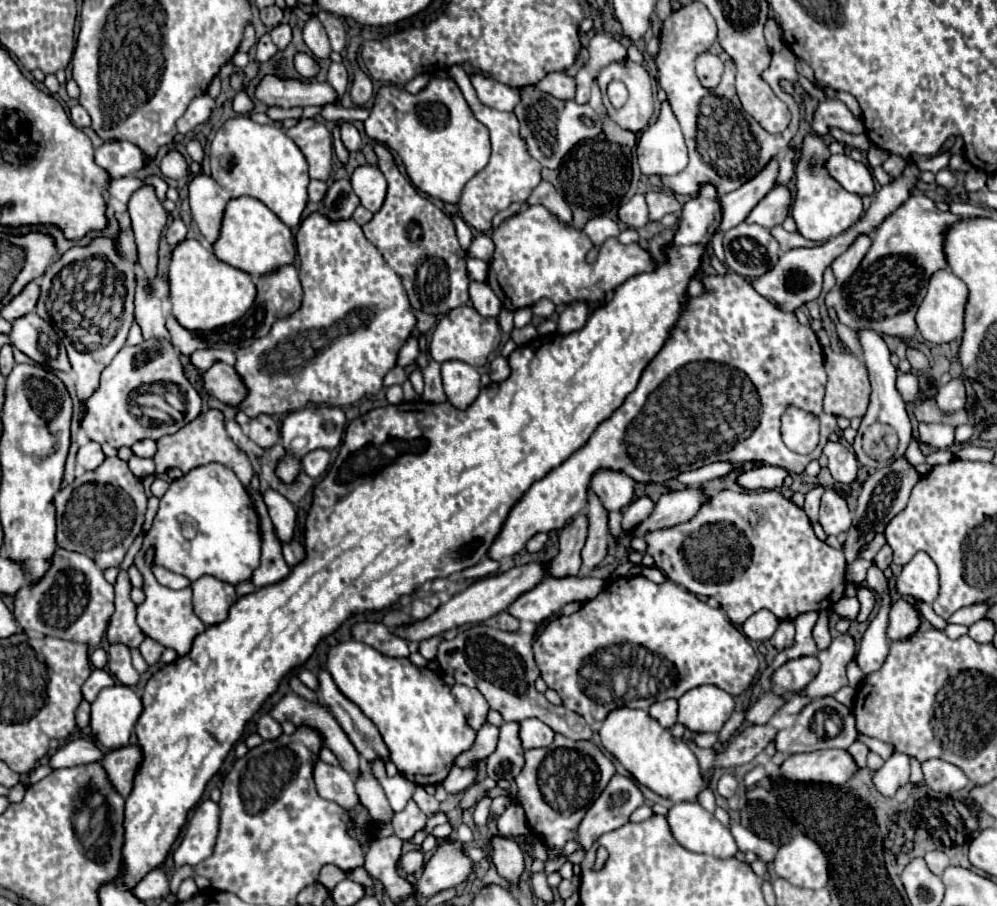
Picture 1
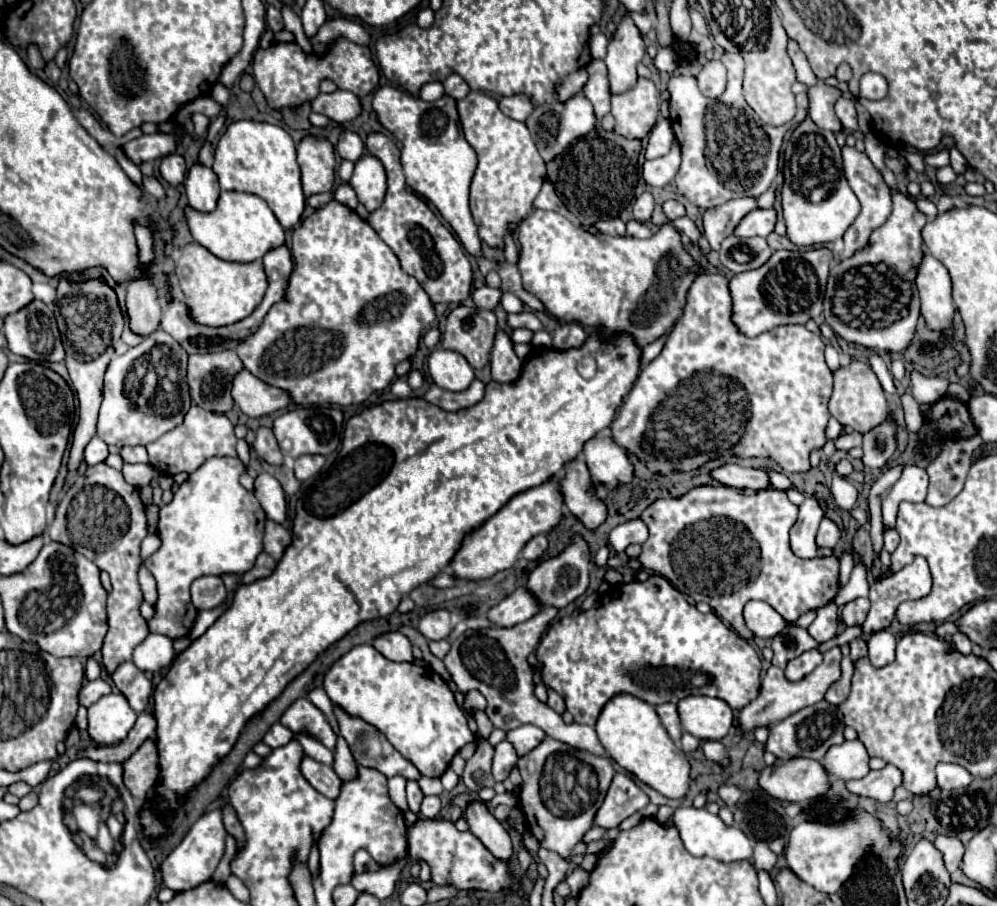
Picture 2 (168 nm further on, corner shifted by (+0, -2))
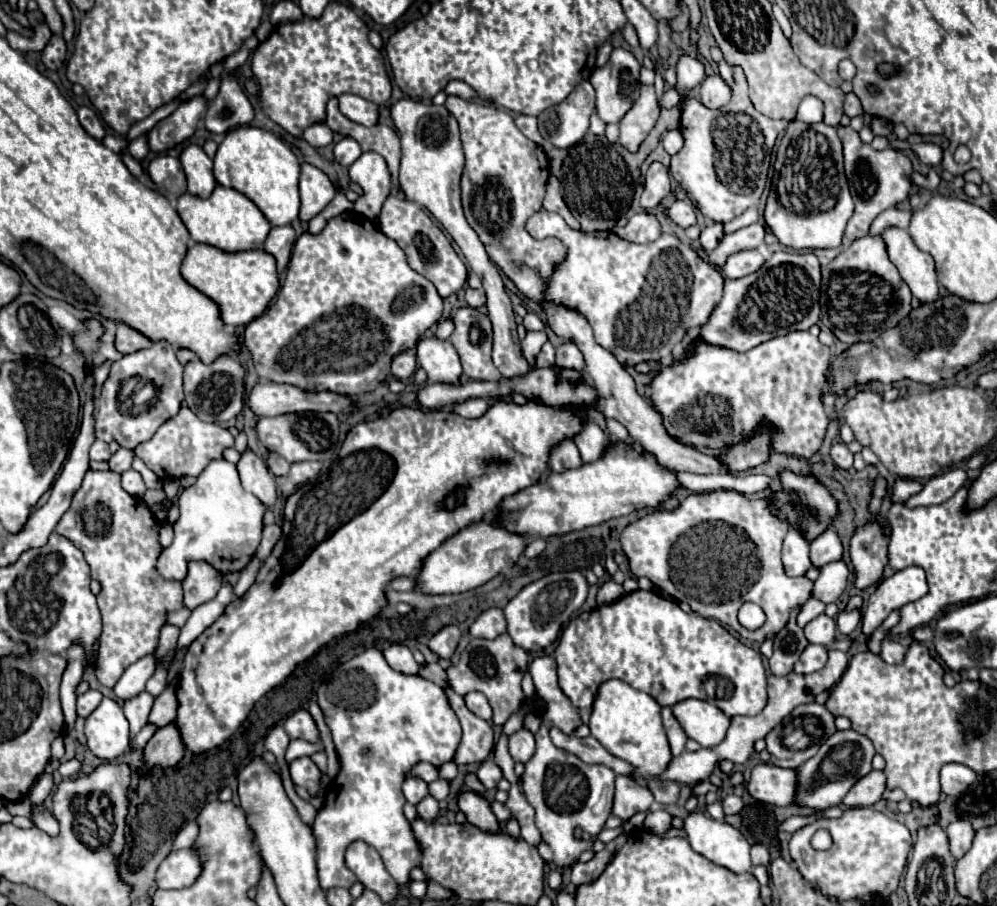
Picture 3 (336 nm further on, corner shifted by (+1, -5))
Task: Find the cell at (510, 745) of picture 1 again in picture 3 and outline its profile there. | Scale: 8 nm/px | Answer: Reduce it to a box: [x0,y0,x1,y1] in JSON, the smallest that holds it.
[476,758,502,790]

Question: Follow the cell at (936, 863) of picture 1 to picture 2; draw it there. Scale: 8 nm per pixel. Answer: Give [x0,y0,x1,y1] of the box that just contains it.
[935,835,965,873]

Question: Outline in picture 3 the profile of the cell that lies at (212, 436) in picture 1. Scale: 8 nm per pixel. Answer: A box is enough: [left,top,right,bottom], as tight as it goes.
[134,406,234,482]

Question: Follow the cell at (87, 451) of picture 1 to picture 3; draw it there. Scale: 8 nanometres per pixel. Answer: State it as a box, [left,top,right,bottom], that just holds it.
[90,440,112,460]

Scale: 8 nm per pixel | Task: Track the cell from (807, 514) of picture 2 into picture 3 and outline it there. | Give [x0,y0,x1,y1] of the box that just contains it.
[782,526,812,576]

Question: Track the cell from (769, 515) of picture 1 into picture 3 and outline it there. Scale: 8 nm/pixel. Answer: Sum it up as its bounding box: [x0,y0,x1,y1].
[622,490,814,642]

